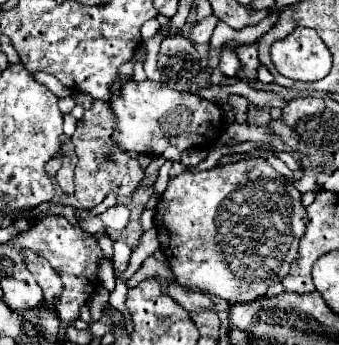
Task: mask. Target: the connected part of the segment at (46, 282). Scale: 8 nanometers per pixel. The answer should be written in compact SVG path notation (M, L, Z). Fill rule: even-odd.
M32 252L24 254L24 262L26 262L26 268L30 270L30 274L36 276L36 282L38 282L38 286L44 292L42 304L48 306L48 308L54 308L58 298L60 298L60 294L62 294L60 276L54 272L54 268L50 264L40 264L38 256L32 254Z

